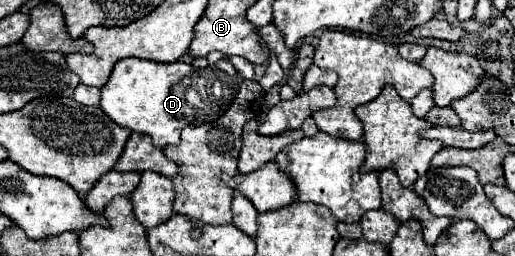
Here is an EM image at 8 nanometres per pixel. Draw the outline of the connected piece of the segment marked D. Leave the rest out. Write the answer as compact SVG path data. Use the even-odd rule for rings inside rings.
M123 58L115 64L105 88L101 88L101 110L119 126L149 134L155 146L165 148L179 142L179 134L187 124L201 126L223 116L241 84L235 74L235 66L227 58L199 70L183 60L165 64L145 58Z

